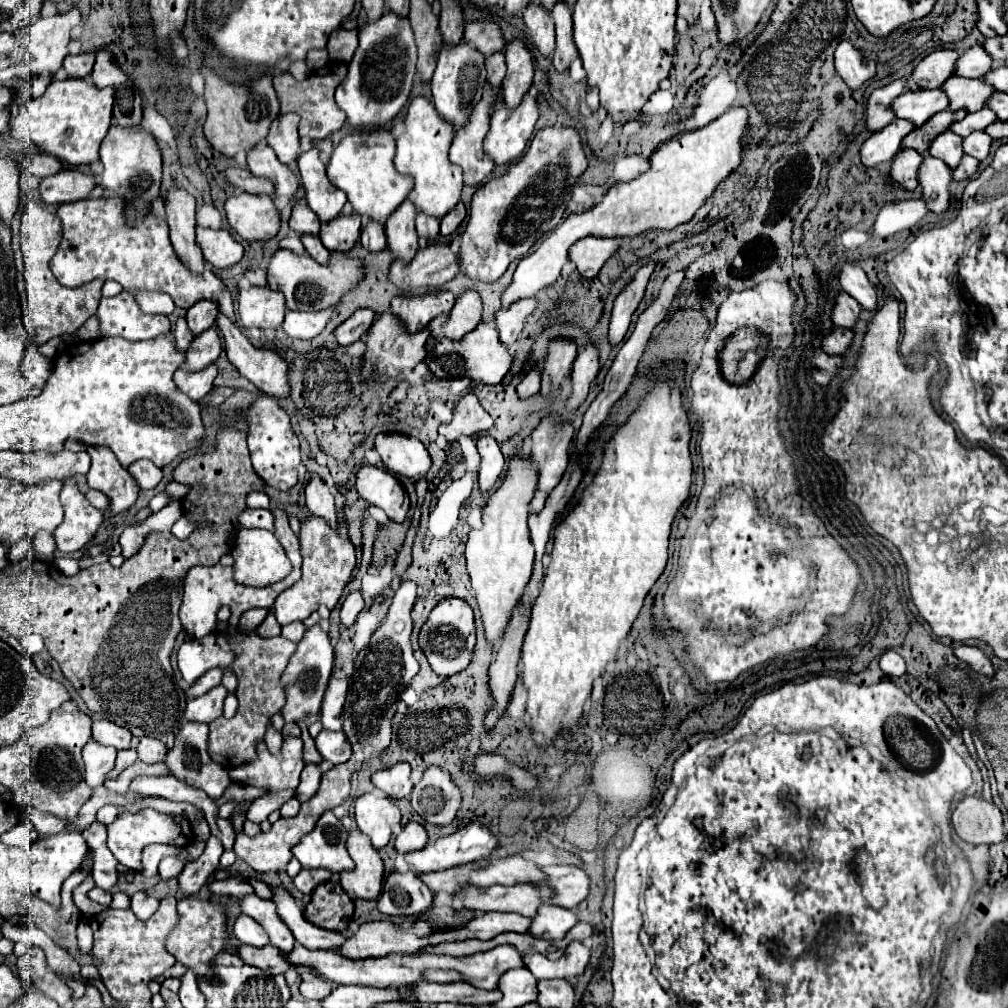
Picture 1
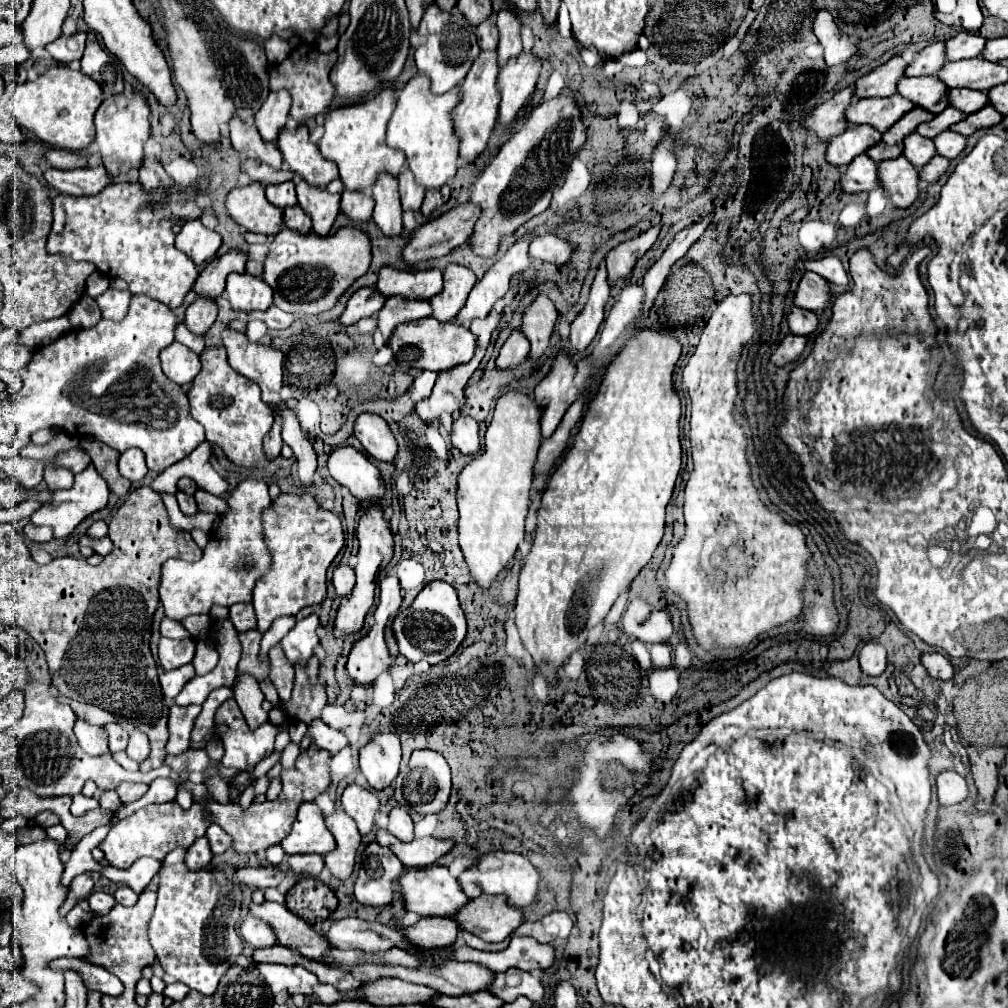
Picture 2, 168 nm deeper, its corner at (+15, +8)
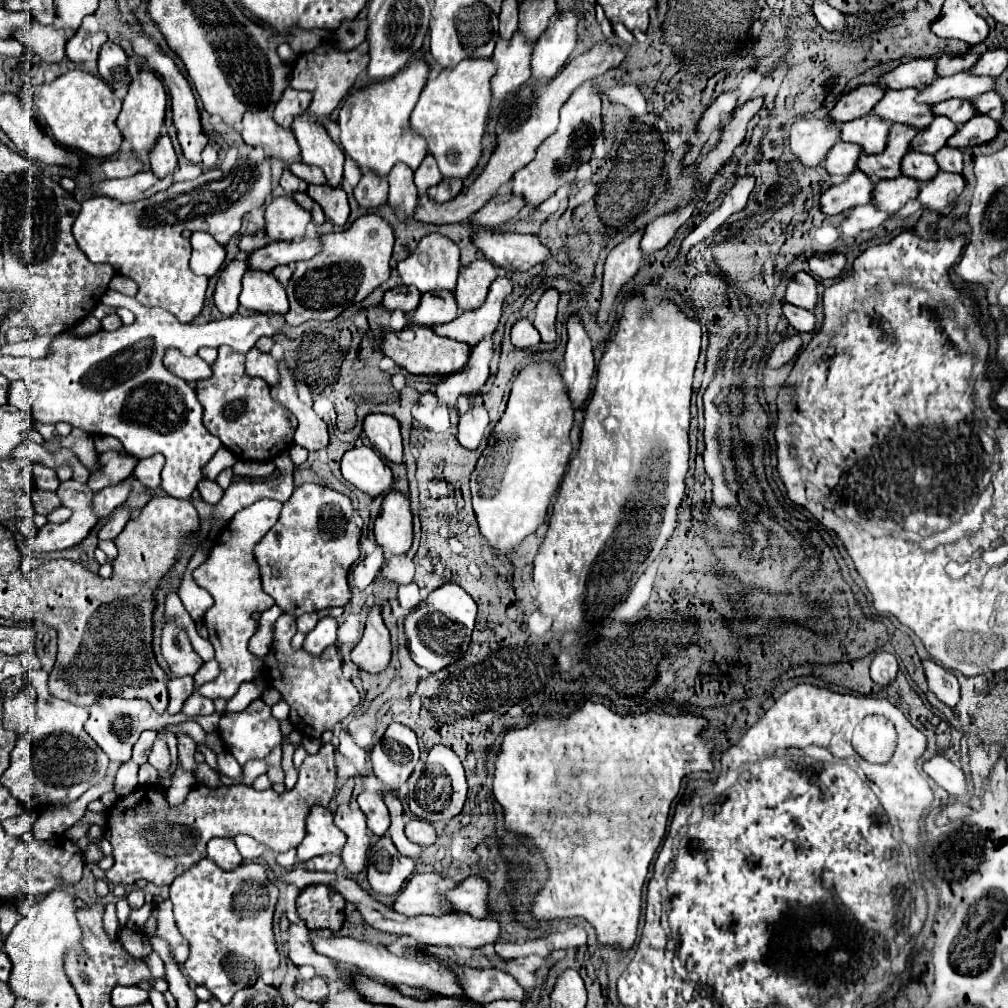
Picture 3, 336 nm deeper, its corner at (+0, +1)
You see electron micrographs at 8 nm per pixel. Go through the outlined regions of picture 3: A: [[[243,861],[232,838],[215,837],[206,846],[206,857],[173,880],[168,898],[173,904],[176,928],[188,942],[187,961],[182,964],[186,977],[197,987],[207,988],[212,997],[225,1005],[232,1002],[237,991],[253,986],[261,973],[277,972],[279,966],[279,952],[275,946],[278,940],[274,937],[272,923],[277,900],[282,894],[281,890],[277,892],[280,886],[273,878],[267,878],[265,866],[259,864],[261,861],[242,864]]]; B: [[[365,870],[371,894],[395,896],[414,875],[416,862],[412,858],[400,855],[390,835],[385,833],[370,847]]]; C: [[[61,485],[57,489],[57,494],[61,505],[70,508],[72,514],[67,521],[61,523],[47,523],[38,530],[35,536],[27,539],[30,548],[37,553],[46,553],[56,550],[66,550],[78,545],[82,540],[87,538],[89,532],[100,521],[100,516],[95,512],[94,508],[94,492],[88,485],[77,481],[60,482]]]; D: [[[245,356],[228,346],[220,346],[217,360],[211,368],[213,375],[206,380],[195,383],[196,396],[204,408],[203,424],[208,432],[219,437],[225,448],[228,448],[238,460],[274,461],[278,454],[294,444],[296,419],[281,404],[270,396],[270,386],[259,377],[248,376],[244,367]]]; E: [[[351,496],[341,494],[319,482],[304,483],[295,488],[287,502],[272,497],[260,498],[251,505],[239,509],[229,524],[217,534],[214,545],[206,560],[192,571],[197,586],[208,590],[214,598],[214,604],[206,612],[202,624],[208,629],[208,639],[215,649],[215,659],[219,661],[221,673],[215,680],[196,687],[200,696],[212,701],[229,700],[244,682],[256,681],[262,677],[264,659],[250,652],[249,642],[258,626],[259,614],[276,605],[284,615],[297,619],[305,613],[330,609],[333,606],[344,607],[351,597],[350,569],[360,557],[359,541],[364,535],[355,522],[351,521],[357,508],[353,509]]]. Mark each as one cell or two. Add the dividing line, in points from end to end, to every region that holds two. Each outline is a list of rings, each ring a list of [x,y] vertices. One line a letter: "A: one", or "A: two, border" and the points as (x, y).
A: two, border (206, 857), (226, 870), (233, 869), (242, 864)
B: one
C: one
D: one
E: two, border (283, 503), (276, 521), (262, 535), (253, 549), (260, 572), (262, 588), (275, 604)

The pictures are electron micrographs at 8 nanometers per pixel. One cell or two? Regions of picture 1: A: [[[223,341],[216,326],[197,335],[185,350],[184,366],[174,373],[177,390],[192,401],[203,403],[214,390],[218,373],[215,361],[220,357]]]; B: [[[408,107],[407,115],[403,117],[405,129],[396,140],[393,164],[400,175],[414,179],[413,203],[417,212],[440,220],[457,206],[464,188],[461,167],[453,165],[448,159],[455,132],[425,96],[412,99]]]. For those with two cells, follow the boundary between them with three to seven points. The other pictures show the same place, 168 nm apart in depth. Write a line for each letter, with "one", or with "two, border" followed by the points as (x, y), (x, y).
A: two, border (214, 364), (209, 364), (194, 372), (189, 372), (184, 365)
B: one

